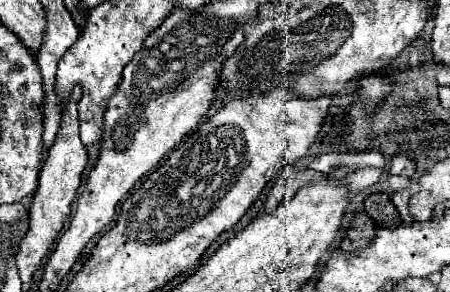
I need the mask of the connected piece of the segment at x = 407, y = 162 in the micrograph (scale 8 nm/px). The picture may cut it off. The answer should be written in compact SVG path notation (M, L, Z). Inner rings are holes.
M395 155L391 157L389 161L389 173L393 175L405 175L405 177L411 177L415 173L415 163L403 155Z

